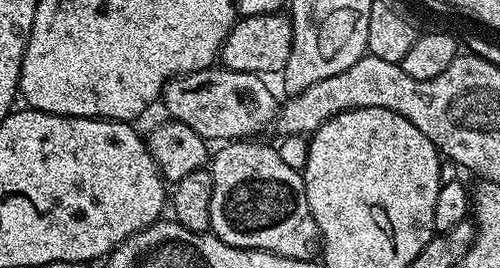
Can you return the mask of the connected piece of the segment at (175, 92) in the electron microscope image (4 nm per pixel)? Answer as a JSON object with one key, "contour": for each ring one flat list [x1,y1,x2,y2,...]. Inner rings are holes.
{"contour":[[223,66,200,68,197,72,186,72,182,76,175,76,164,86,162,105,168,111,167,115,173,120,182,122,209,142,231,142,245,138,256,138,260,131,278,116,278,100,268,89,268,84,263,75,254,72,239,72]]}

